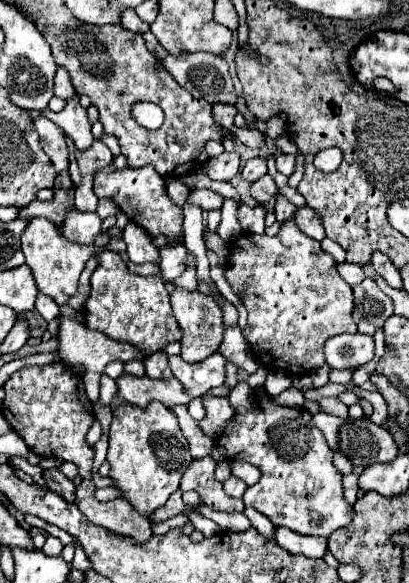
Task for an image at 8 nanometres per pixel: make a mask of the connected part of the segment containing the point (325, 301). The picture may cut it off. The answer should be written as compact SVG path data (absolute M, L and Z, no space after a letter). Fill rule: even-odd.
M292 219L280 227L276 237L242 233L232 239L228 247L230 257L226 261L224 275L232 291L248 309L248 323L242 329L242 335L262 365L274 371L284 371L288 375L310 373L324 365L322 349L326 339L342 333L356 333L356 323L352 321L354 297L350 285L338 275L334 259L322 251L320 243L304 237Z

